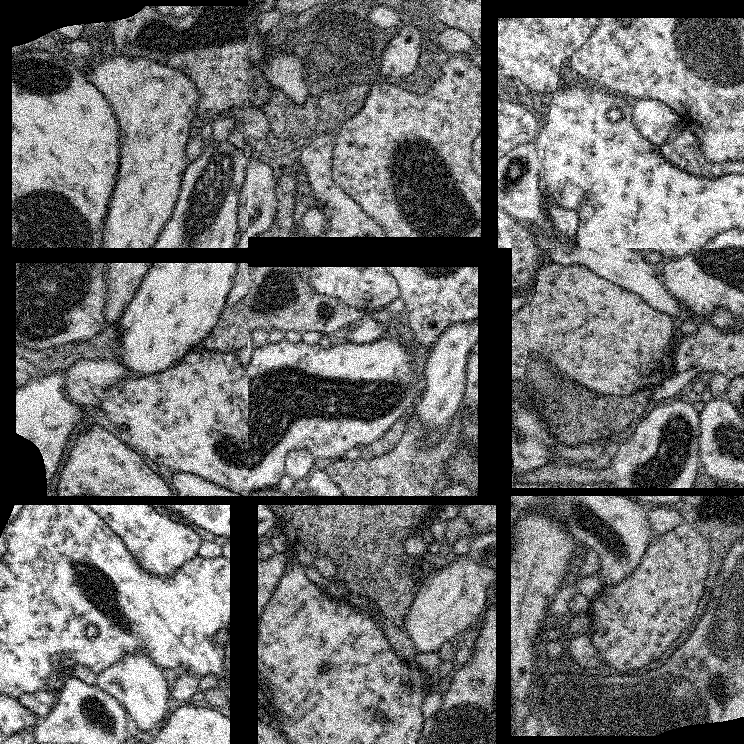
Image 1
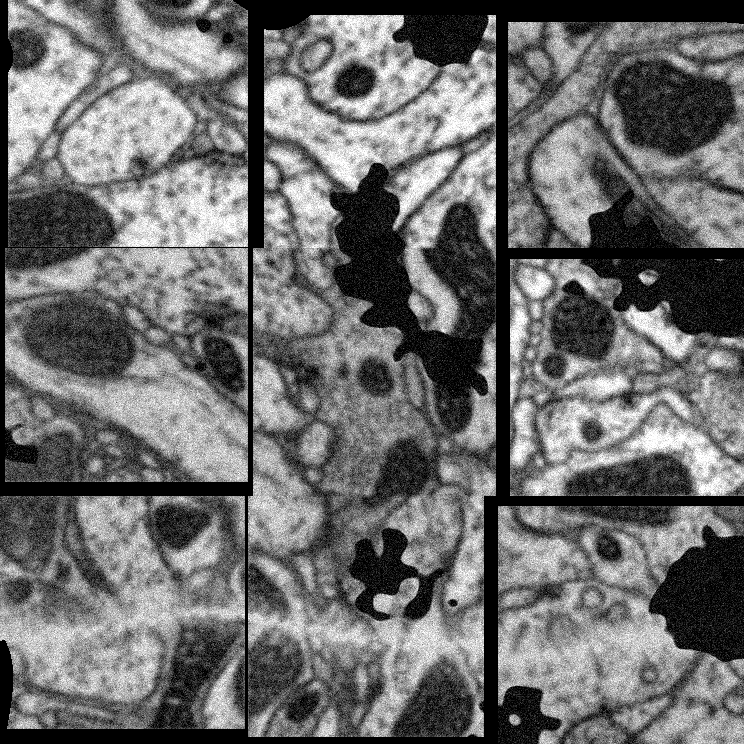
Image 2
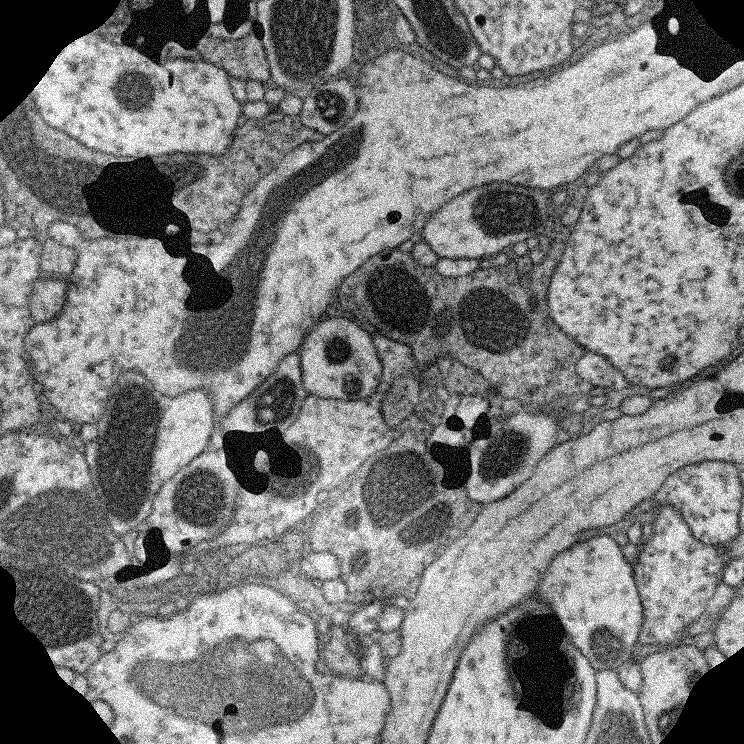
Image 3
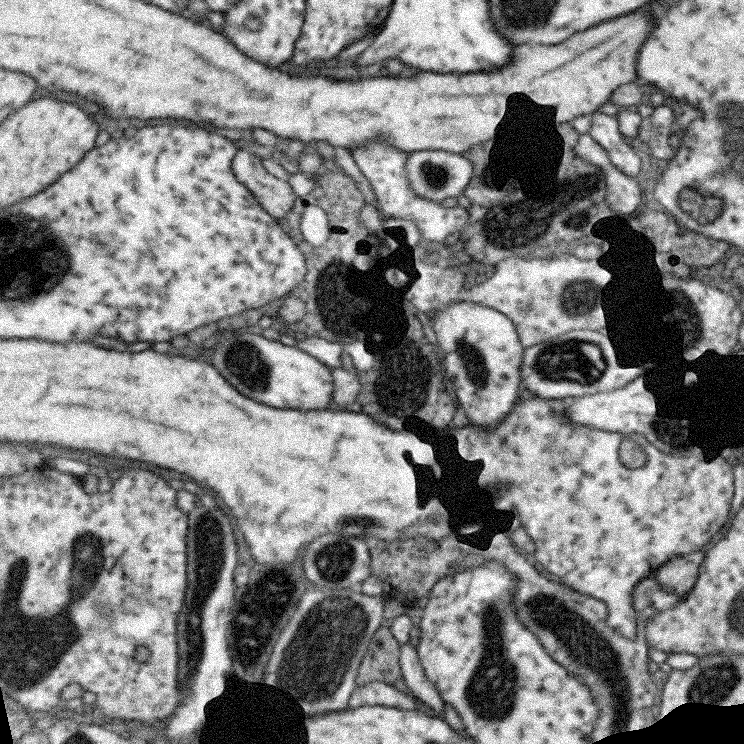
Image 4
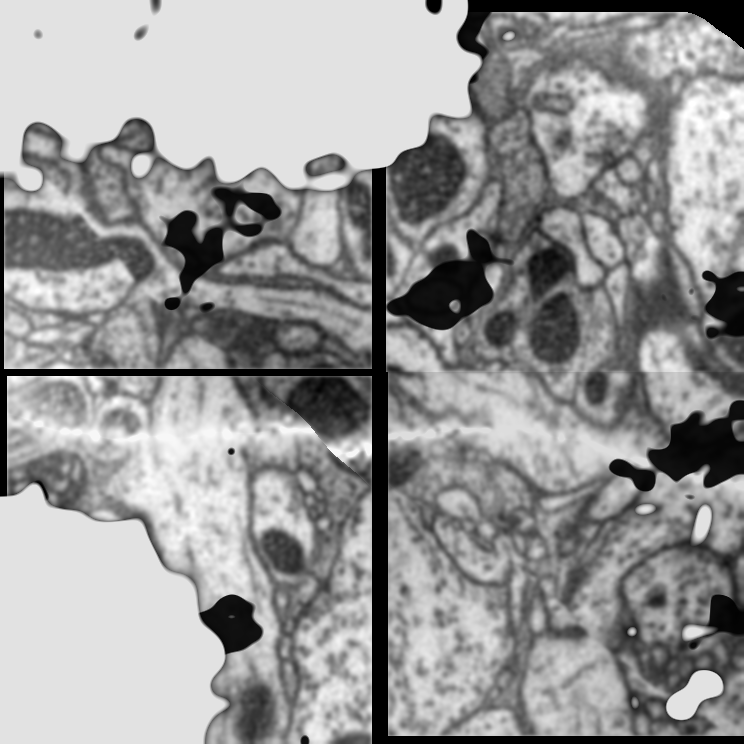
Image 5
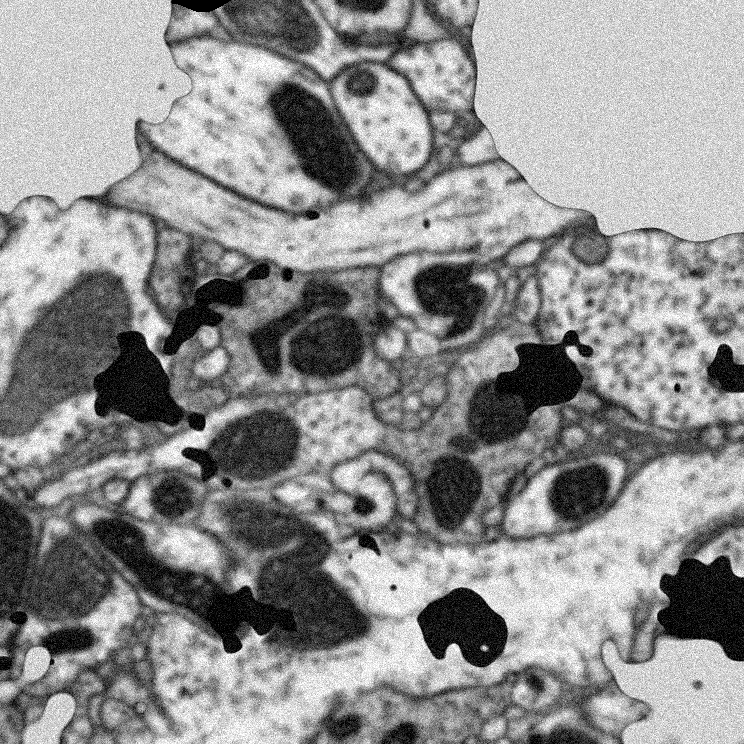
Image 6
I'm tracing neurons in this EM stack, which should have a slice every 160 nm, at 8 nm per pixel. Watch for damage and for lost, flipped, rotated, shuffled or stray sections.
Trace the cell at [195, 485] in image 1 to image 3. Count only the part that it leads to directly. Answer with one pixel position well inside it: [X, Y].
[589, 586]

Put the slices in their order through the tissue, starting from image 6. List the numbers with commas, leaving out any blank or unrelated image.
6, 3, 4, 5, 2, 1

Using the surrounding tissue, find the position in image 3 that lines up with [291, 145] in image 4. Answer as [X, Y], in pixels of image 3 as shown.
[623, 415]

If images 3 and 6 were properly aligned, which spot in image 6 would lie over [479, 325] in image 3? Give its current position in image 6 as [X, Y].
[490, 418]

